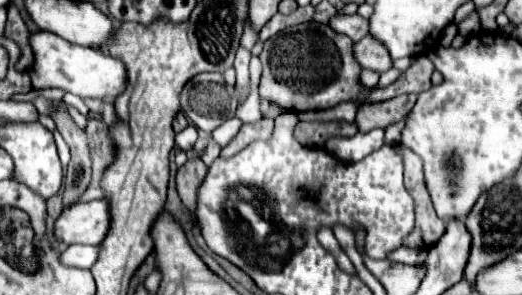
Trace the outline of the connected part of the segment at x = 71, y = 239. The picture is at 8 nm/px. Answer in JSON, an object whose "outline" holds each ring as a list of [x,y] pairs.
{"outline":[[[107,200],[79,202],[63,208],[55,220],[55,236],[65,244],[93,244],[103,242],[109,226]]]}

